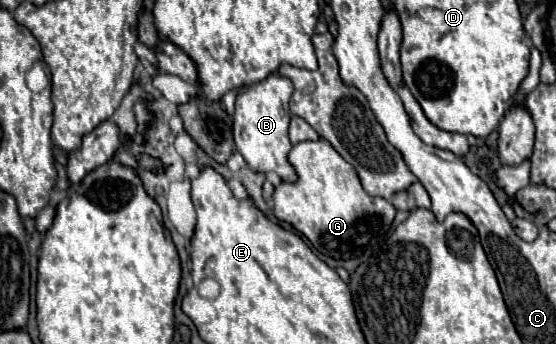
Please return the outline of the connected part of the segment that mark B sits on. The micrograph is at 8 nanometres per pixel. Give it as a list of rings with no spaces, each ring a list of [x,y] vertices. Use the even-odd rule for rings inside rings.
[[[278,72],[270,74],[262,82],[246,84],[238,90],[234,112],[234,142],[236,150],[244,156],[244,160],[254,172],[274,170],[282,180],[296,180],[296,174],[288,164],[288,152],[292,148],[288,140],[288,124],[290,124],[288,100],[292,92],[294,84],[286,76],[280,76]]]

